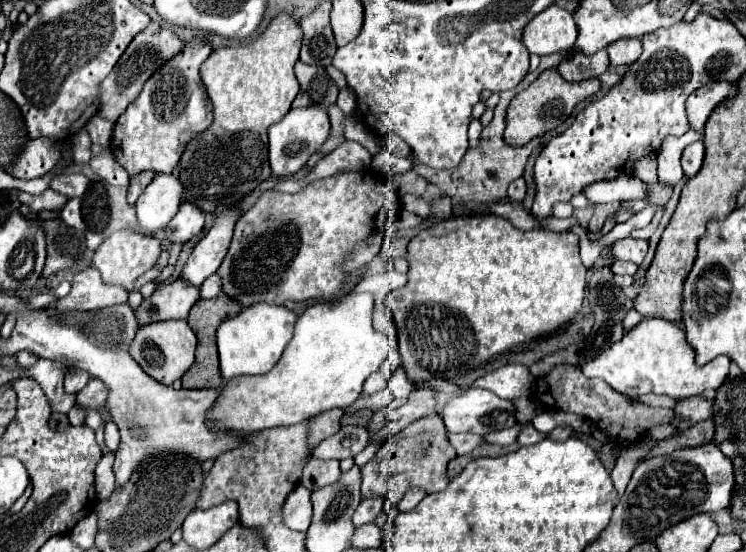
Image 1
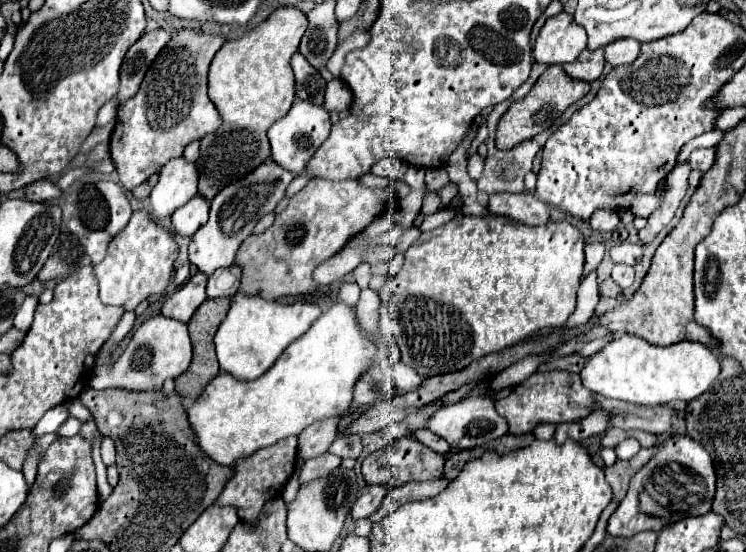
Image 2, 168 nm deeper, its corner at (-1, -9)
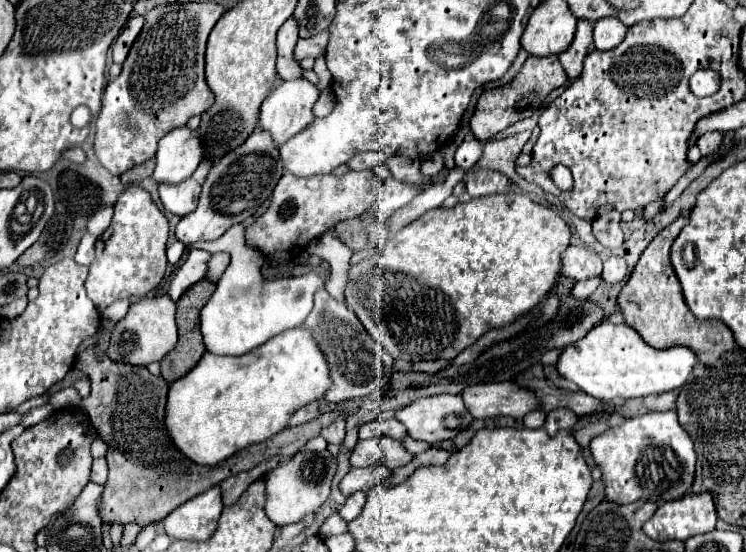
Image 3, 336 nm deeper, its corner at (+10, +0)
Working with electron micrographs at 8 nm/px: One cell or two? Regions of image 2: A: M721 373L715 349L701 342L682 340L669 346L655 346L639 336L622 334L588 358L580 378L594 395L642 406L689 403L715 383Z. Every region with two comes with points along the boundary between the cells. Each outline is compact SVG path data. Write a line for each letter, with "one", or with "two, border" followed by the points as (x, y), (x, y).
A: one

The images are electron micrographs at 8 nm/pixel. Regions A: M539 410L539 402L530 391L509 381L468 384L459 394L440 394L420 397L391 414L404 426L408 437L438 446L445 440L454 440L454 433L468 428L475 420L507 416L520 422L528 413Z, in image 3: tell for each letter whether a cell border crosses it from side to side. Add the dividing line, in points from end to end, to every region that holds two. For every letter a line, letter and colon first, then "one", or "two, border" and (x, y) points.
A: two, border (459, 394), (465, 408), (474, 420)

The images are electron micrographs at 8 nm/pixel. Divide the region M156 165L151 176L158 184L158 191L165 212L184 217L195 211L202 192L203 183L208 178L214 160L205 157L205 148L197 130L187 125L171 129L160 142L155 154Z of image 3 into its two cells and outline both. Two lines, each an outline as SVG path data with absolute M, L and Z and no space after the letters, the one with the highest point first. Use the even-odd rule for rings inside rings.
M187 125L171 129L158 142L155 154L156 165L151 177L157 184L179 184L191 177L202 158L205 158L205 148L201 144L201 137L197 130L192 131Z
M202 158L196 171L179 184L158 184L158 191L165 212L184 217L195 211L202 192L203 183L208 178L214 160Z

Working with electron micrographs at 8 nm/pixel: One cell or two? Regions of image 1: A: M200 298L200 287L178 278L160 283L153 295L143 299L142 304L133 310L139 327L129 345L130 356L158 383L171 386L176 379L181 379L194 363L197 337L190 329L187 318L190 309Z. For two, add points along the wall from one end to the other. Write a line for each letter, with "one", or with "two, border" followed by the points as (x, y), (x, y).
A: two, border (186, 320), (170, 318), (139, 325)

